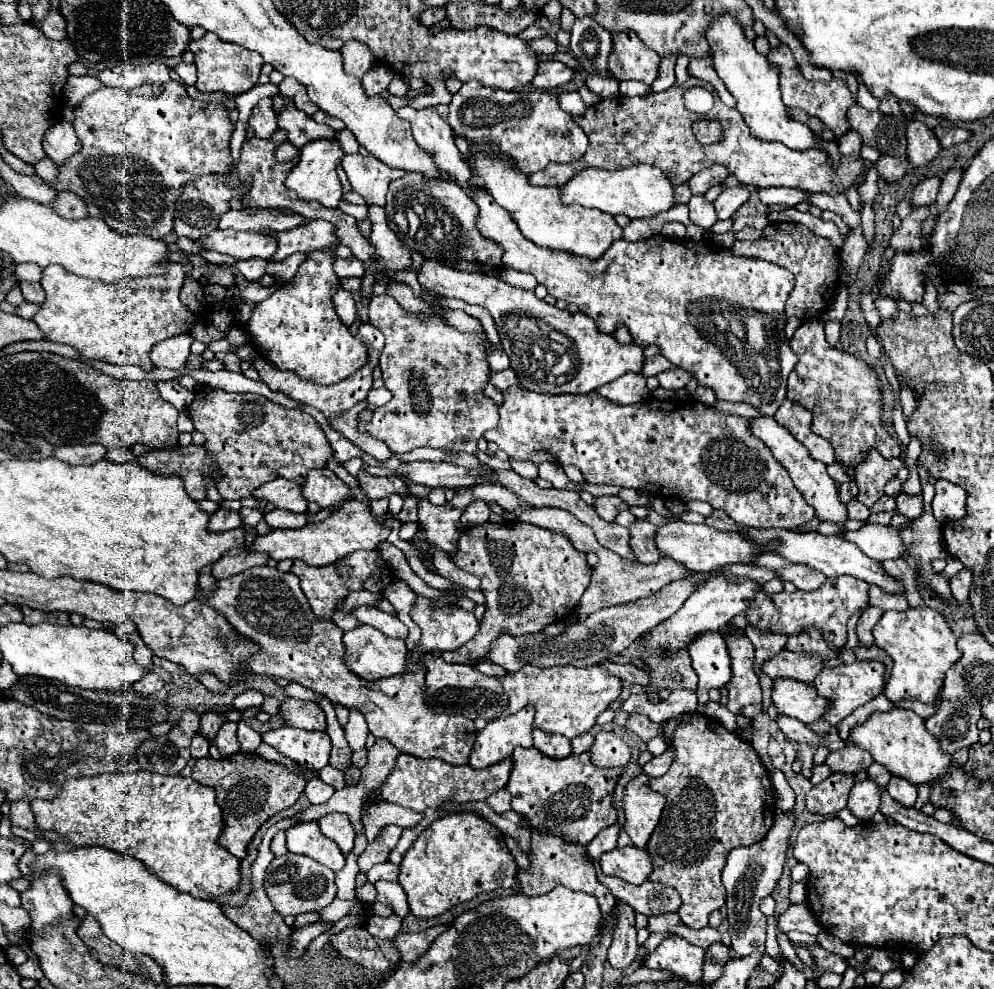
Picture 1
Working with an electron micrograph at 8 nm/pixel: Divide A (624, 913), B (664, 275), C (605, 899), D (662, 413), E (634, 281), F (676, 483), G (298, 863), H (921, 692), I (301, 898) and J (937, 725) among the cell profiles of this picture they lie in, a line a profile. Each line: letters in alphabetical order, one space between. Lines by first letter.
A
B E
C
D F
G I
H
J

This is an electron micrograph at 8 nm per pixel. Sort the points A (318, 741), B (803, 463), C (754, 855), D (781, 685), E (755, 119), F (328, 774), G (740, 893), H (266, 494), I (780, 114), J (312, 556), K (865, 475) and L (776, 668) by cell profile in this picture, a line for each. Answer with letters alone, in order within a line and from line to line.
A
B
C G
D
E I
F
H
J
K
L

